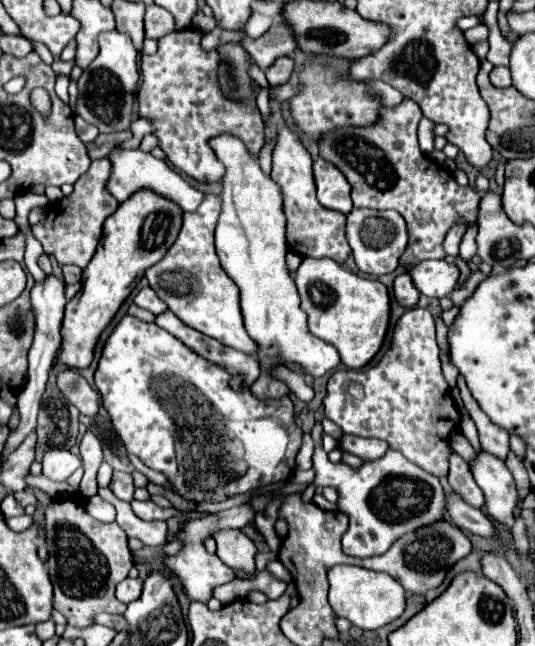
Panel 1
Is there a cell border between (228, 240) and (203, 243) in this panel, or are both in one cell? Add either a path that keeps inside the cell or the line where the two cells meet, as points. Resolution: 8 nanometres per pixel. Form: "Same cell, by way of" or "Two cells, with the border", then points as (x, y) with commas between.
Two cells, with the border (219, 196), (222, 199), (222, 203), (221, 214), (215, 229), (215, 249), (222, 268), (238, 286), (243, 319)

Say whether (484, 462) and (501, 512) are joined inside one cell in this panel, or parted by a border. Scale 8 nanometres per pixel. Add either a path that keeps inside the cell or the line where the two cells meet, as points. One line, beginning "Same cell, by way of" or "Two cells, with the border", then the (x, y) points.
Same cell, by way of (492, 482)

